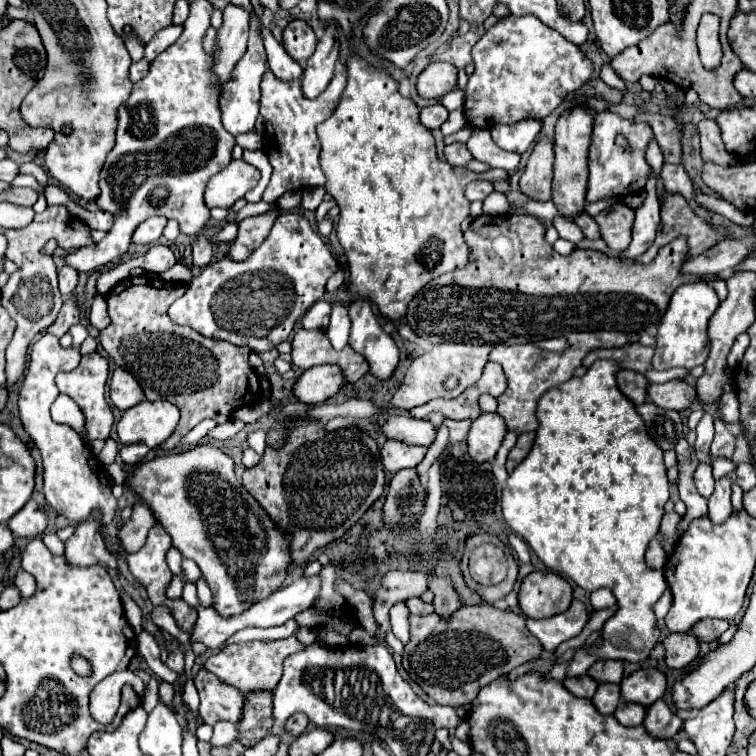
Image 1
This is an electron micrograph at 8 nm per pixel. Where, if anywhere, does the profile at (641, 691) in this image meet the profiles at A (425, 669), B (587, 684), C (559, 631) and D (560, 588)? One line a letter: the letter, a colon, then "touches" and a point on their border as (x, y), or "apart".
A: apart
B: apart
C: apart
D: apart

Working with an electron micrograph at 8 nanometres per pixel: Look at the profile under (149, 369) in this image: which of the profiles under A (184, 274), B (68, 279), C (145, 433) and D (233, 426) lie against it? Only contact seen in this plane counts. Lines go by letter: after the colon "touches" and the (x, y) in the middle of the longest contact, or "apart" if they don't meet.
A: touches (171, 281)
B: apart
C: touches (177, 409)
D: touches (225, 421)

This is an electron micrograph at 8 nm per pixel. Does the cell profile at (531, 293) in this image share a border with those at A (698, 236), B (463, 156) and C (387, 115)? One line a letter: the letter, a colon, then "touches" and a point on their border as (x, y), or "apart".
A: touches (664, 245)
B: apart
C: touches (443, 274)

